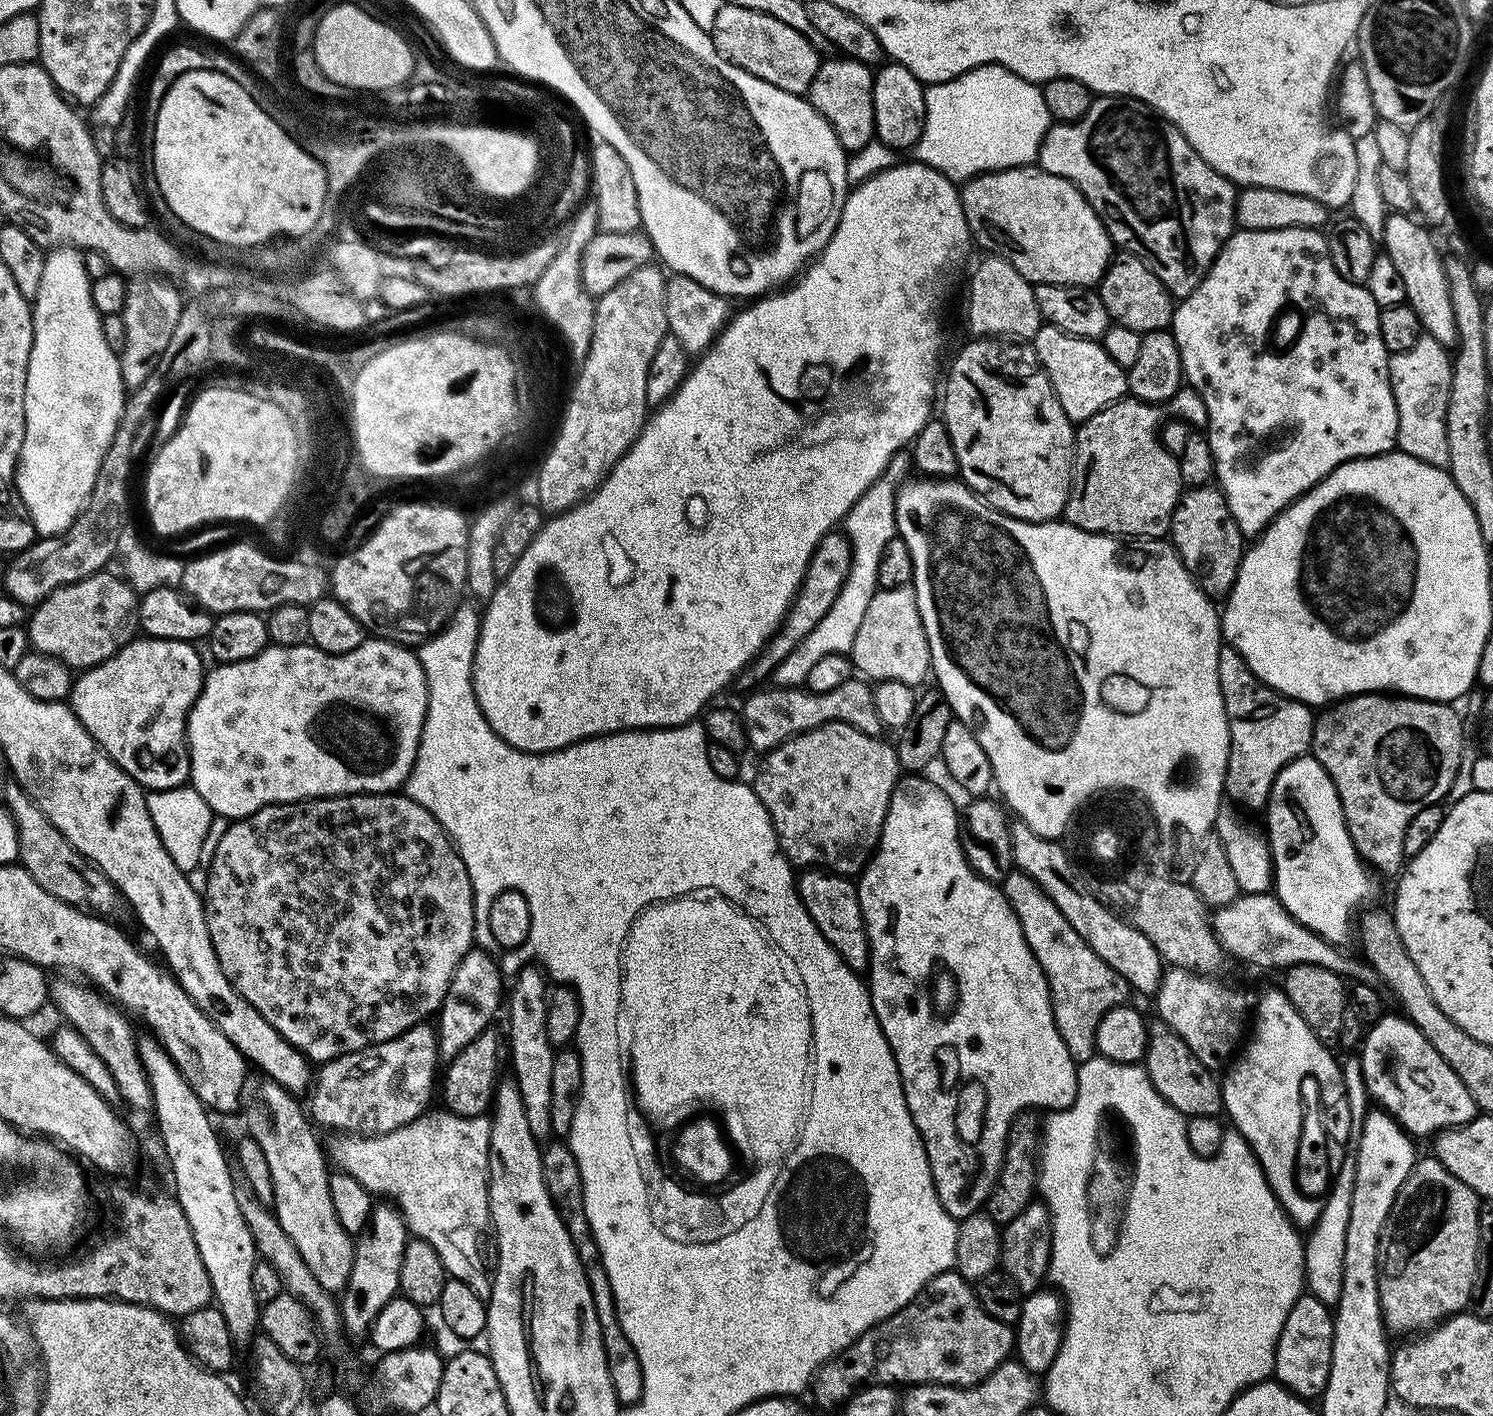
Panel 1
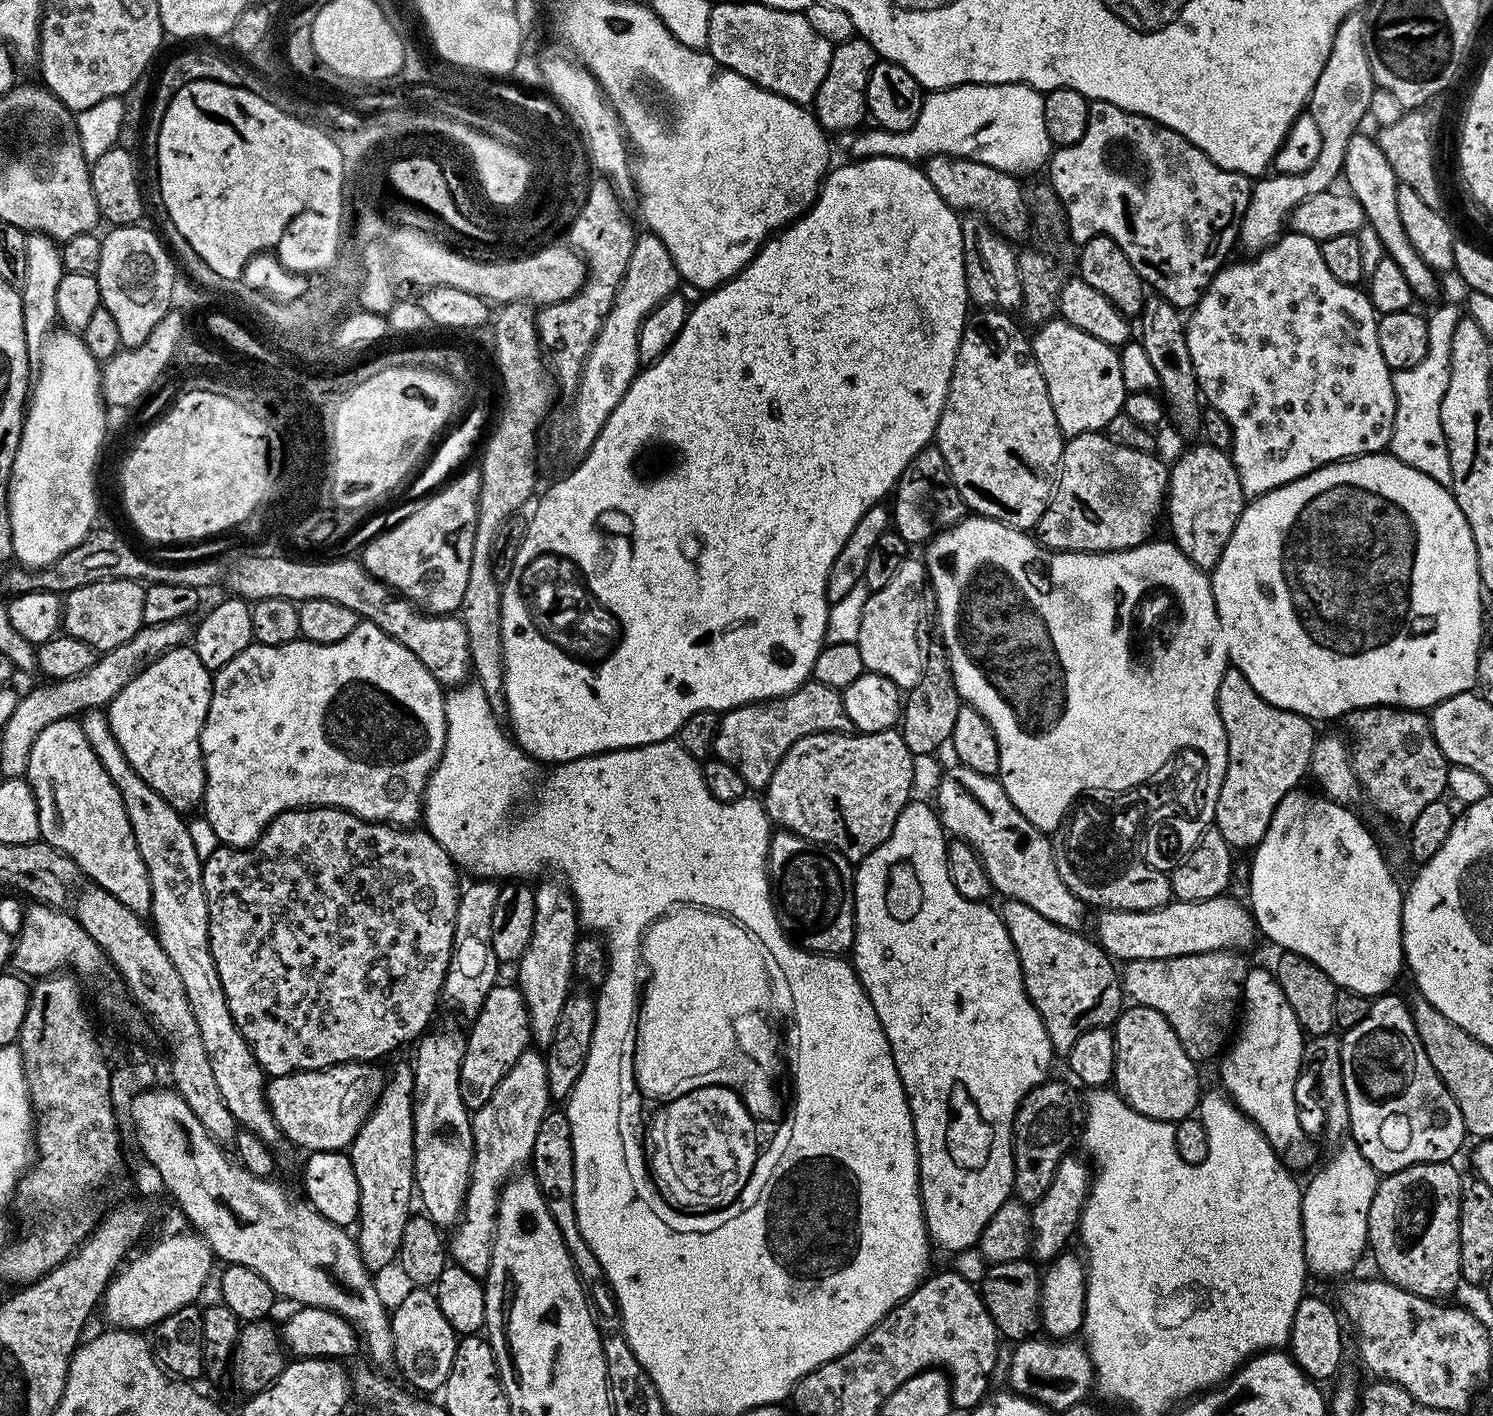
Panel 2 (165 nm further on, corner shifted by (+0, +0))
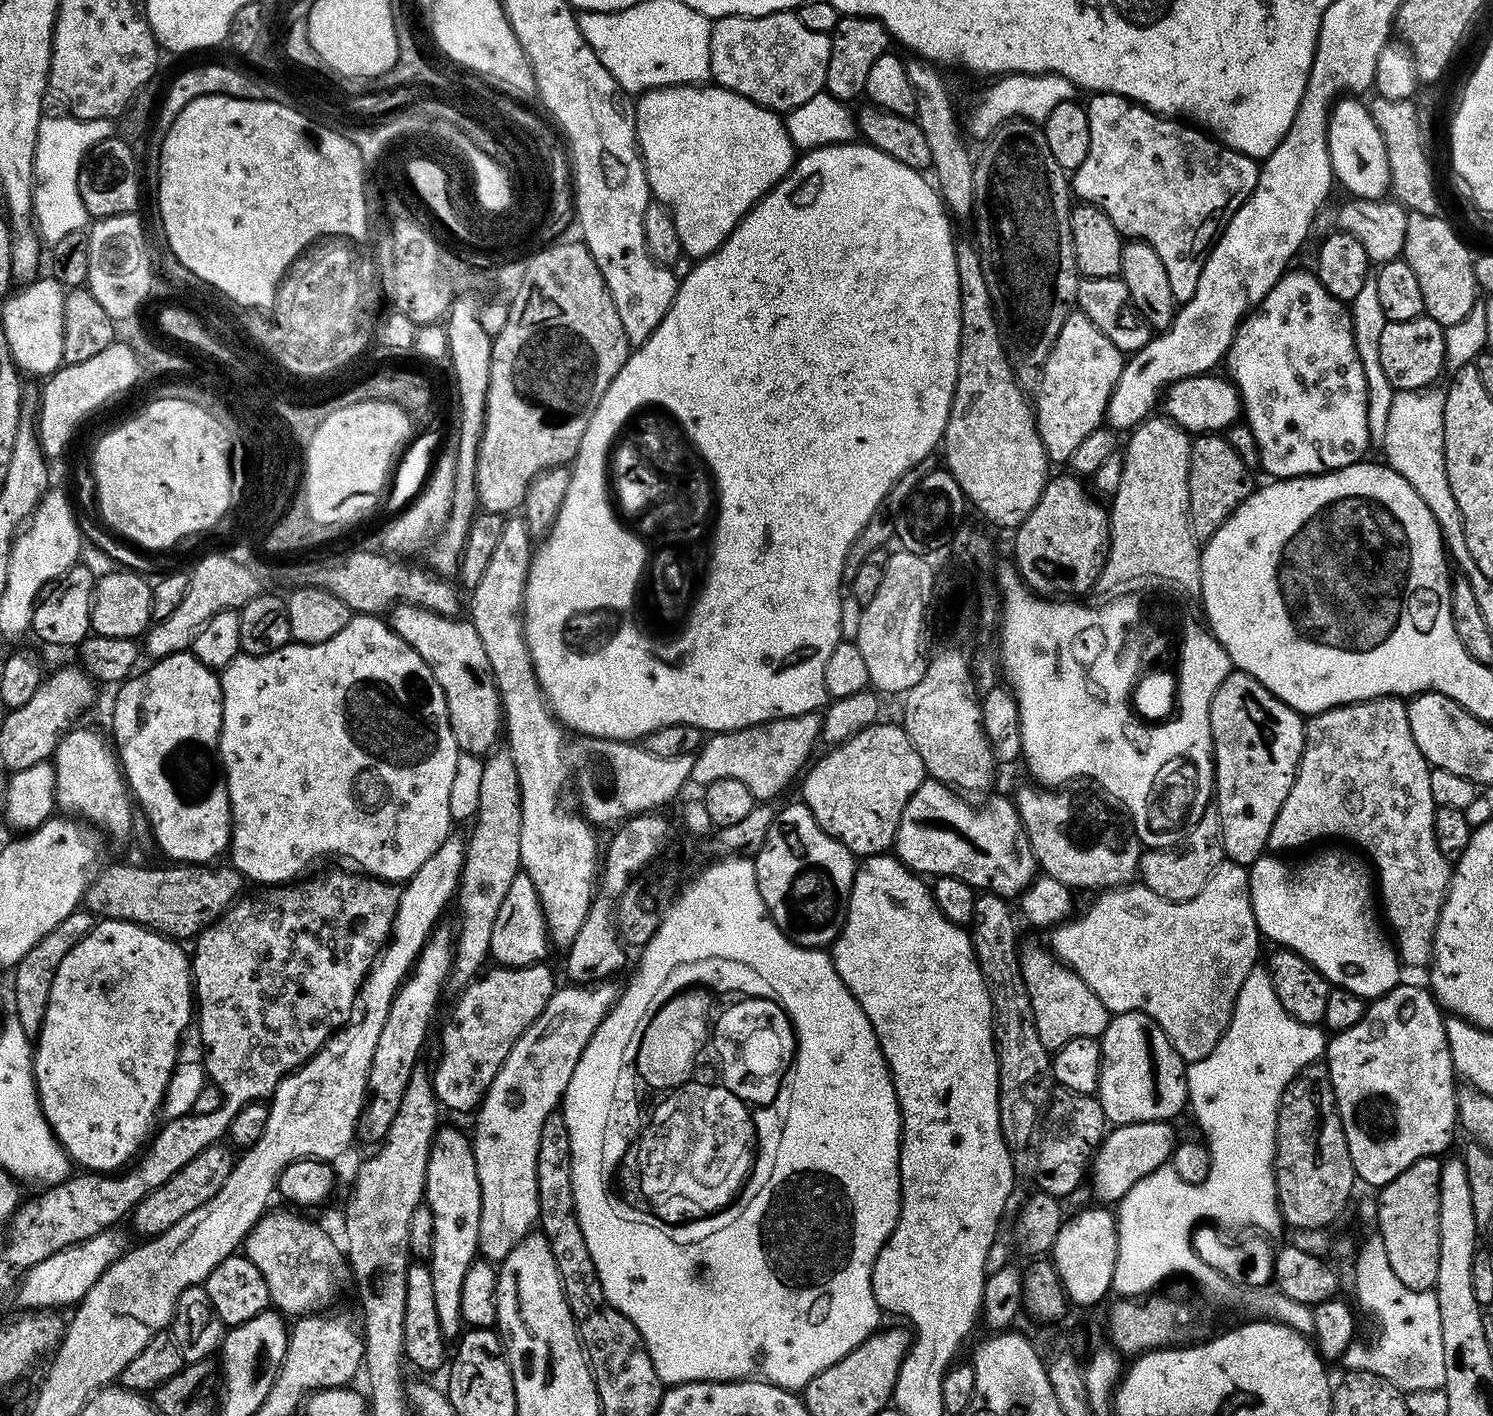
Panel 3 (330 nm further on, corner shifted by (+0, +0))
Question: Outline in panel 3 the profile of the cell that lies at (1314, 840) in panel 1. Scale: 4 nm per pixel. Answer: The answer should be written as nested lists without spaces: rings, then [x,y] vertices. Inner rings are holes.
[[[1320,852],[1317,856],[1309,858],[1305,864],[1300,864],[1293,870],[1290,865],[1283,864],[1281,857],[1276,854],[1265,854],[1258,857],[1252,865],[1248,873],[1248,893],[1252,899],[1252,909],[1254,910],[1254,918],[1256,925],[1261,930],[1265,937],[1268,936],[1281,949],[1289,952],[1297,952],[1302,958],[1306,958],[1306,962],[1310,962],[1320,971],[1323,976],[1328,979],[1329,985],[1345,988],[1354,994],[1363,996],[1365,998],[1375,998],[1384,996],[1391,988],[1395,988],[1397,984],[1401,983],[1402,965],[1400,957],[1397,956],[1393,941],[1390,939],[1389,933],[1386,931],[1385,925],[1382,923],[1381,917],[1372,913],[1372,900],[1374,904],[1374,876],[1370,871],[1369,865],[1365,863],[1359,855],[1351,856],[1348,852]]]

